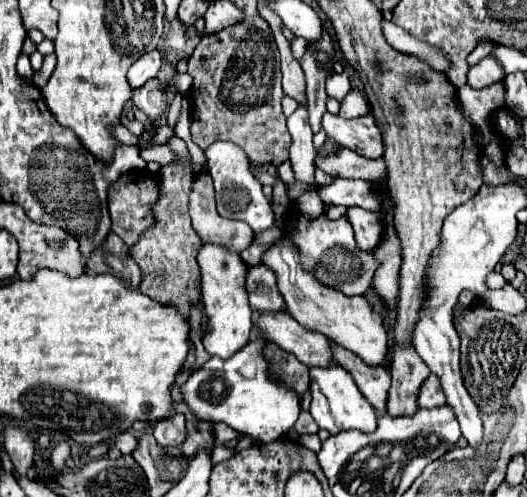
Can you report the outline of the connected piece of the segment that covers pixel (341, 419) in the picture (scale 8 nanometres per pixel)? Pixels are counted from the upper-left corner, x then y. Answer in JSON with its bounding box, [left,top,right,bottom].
[308,361,376,433]

